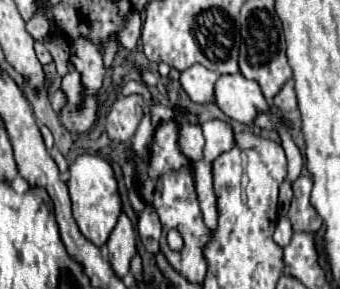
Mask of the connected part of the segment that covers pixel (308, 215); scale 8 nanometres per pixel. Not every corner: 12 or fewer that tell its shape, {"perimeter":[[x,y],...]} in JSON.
{"perimeter":[[313,179],[293,183],[287,217],[293,231],[315,233],[323,225],[309,203]]}

